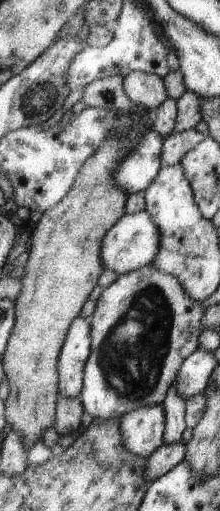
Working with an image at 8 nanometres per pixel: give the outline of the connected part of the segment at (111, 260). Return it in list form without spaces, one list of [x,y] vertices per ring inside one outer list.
[[[145,210],[135,214],[126,214],[111,231],[105,235],[102,260],[107,270],[117,274],[125,274],[139,270],[147,265],[153,265],[161,248],[161,229],[156,220]]]

